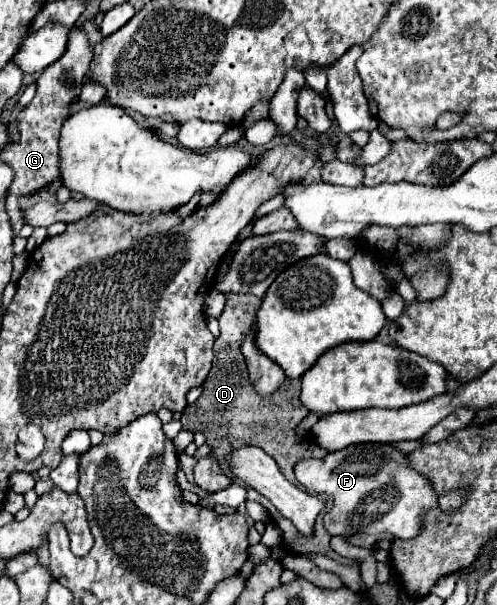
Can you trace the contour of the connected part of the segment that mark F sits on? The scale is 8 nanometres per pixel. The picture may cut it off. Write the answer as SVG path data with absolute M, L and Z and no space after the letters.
M359 443L335 453L327 453L323 459L303 459L295 465L293 471L295 479L309 493L323 493L329 499L329 511L325 513L323 523L331 535L339 537L389 533L397 539L411 539L421 529L419 523L423 509L437 505L437 495L431 489L433 485L425 477L415 473L415 469L407 465L407 457L389 443Z

